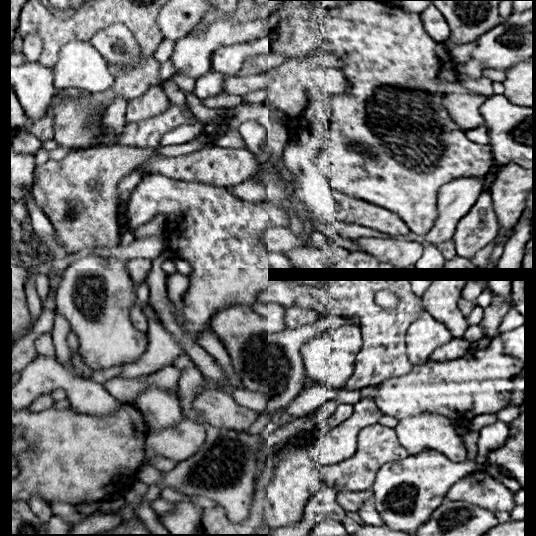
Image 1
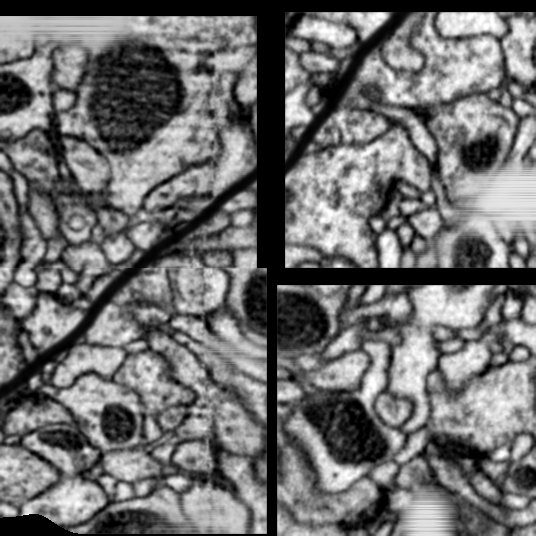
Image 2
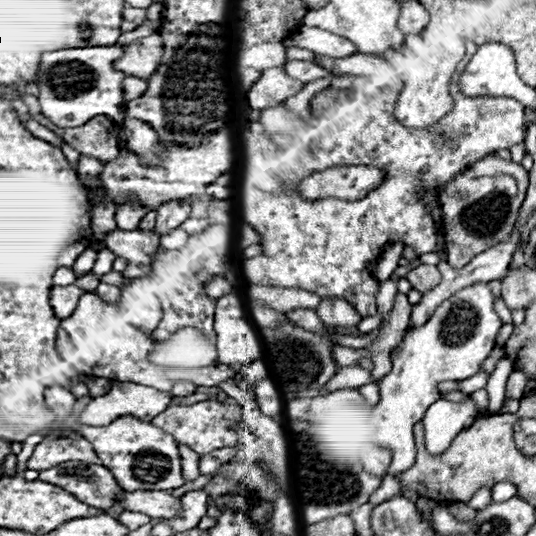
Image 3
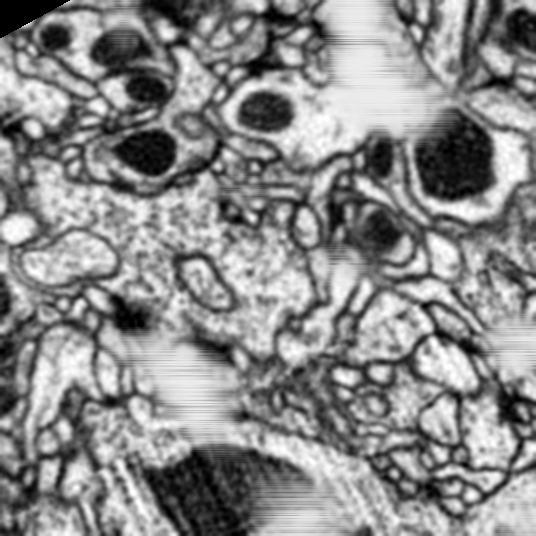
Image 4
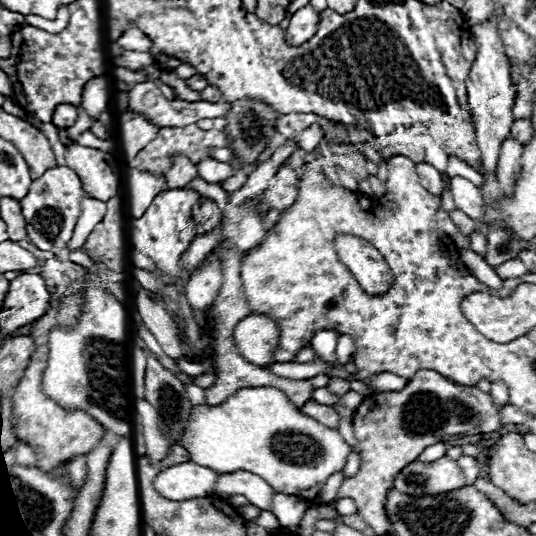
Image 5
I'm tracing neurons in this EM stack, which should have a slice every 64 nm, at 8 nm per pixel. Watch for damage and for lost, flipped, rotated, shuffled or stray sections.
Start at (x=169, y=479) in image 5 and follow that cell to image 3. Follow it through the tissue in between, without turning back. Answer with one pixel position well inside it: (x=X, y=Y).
(x=443, y=420)

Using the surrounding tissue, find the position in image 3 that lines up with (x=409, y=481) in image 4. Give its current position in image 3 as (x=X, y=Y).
(x=111, y=235)

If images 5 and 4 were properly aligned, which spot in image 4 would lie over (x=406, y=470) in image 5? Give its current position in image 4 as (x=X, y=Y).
(x=164, y=102)

